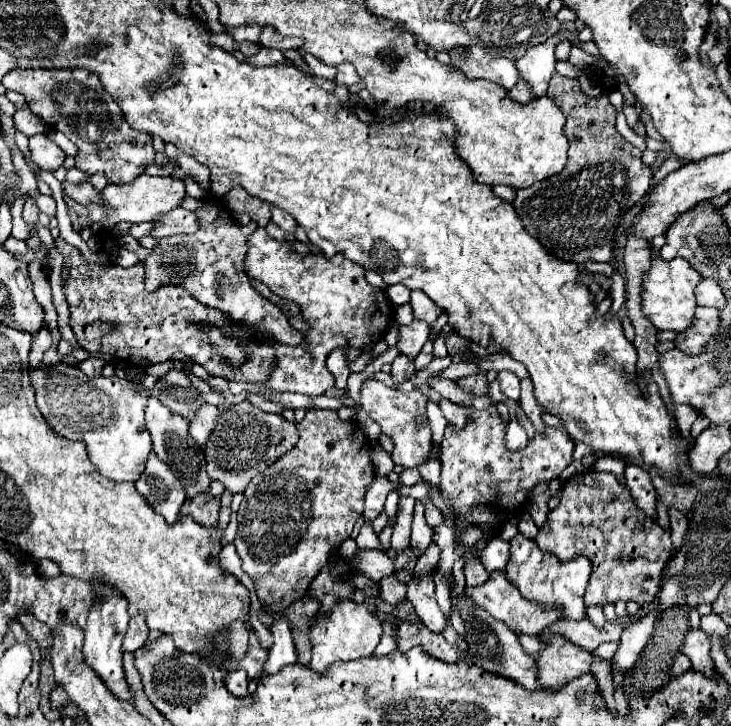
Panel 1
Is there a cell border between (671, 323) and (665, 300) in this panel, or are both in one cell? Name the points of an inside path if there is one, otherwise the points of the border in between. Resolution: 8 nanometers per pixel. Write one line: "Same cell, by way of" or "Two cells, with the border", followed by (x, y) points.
Same cell, by way of (664, 313)

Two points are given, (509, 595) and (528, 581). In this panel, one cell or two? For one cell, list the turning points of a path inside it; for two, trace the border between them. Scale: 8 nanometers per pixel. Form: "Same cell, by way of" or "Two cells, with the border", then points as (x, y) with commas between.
Two cells, with the border (504, 573), (525, 598), (545, 606), (560, 606), (563, 609), (564, 618)

